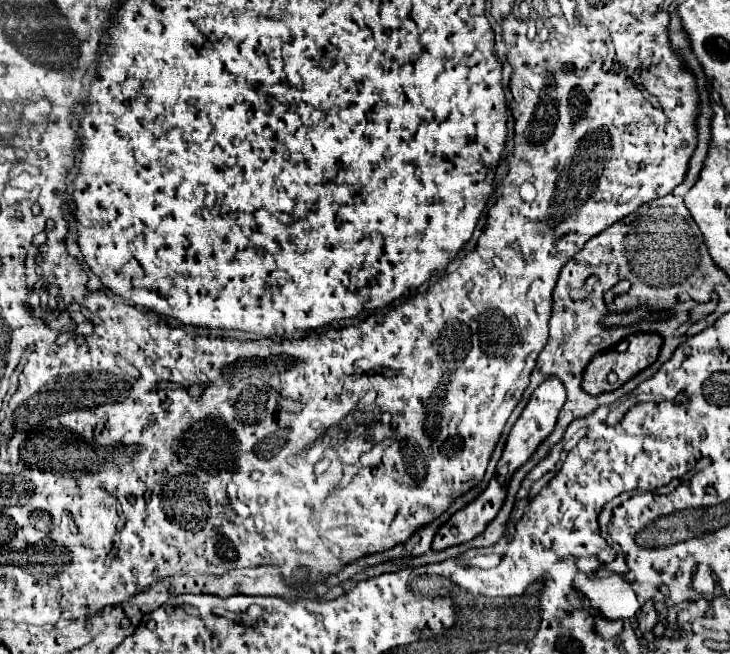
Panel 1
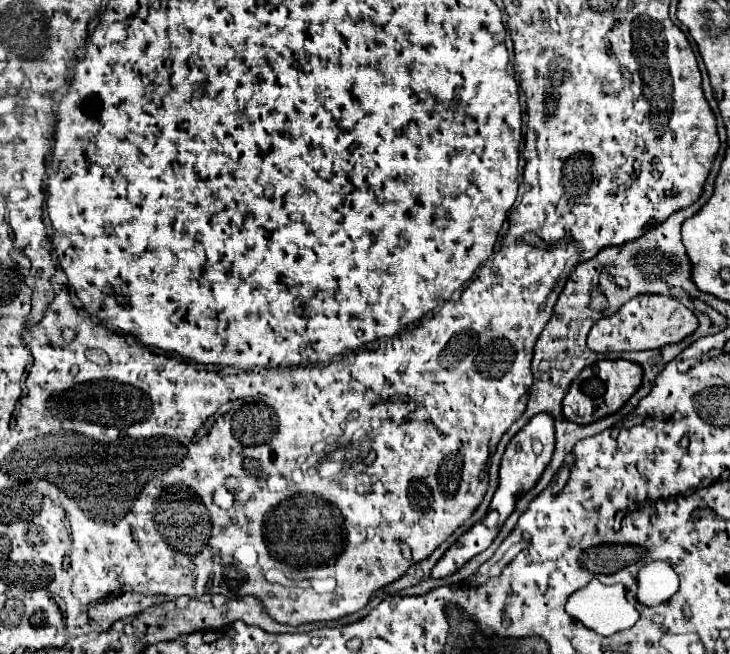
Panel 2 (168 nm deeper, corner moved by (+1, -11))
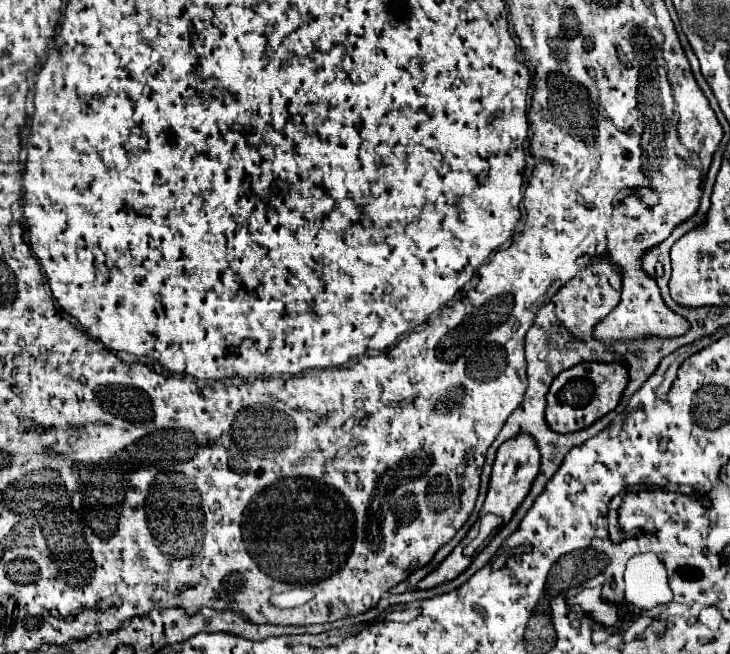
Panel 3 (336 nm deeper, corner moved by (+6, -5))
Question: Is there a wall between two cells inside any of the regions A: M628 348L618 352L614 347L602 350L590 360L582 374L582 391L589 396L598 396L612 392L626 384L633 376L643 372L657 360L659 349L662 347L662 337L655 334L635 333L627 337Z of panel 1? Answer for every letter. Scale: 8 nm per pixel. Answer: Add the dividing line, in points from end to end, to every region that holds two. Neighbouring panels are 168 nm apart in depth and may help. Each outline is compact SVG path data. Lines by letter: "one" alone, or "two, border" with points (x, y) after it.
A: one

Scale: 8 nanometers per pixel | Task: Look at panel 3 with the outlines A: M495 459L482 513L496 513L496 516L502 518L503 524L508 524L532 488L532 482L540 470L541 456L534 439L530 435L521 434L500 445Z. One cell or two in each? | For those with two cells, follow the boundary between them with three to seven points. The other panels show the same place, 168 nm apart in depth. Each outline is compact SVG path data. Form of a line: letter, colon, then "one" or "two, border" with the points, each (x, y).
A: one

